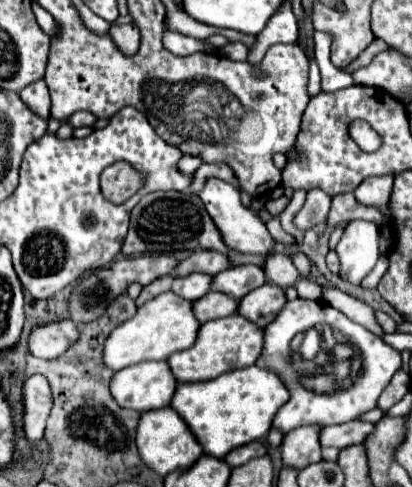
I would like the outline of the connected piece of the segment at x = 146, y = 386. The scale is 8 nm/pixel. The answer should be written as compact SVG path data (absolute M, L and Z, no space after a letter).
M154 361L154 363L142 363L142 365L132 365L130 369L122 369L112 377L112 395L118 405L136 409L136 411L150 411L150 409L160 409L168 407L172 401L172 395L176 391L178 381L174 381L174 373L170 373L170 365L166 361Z

